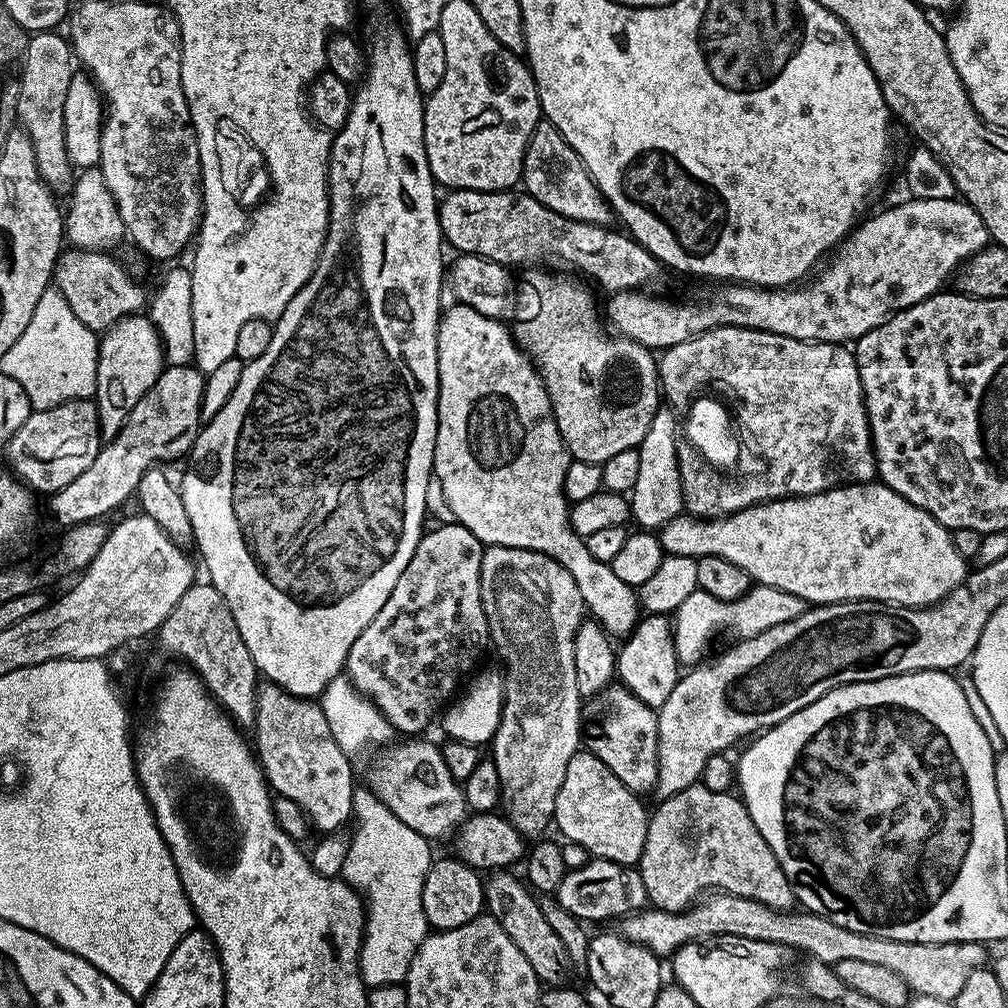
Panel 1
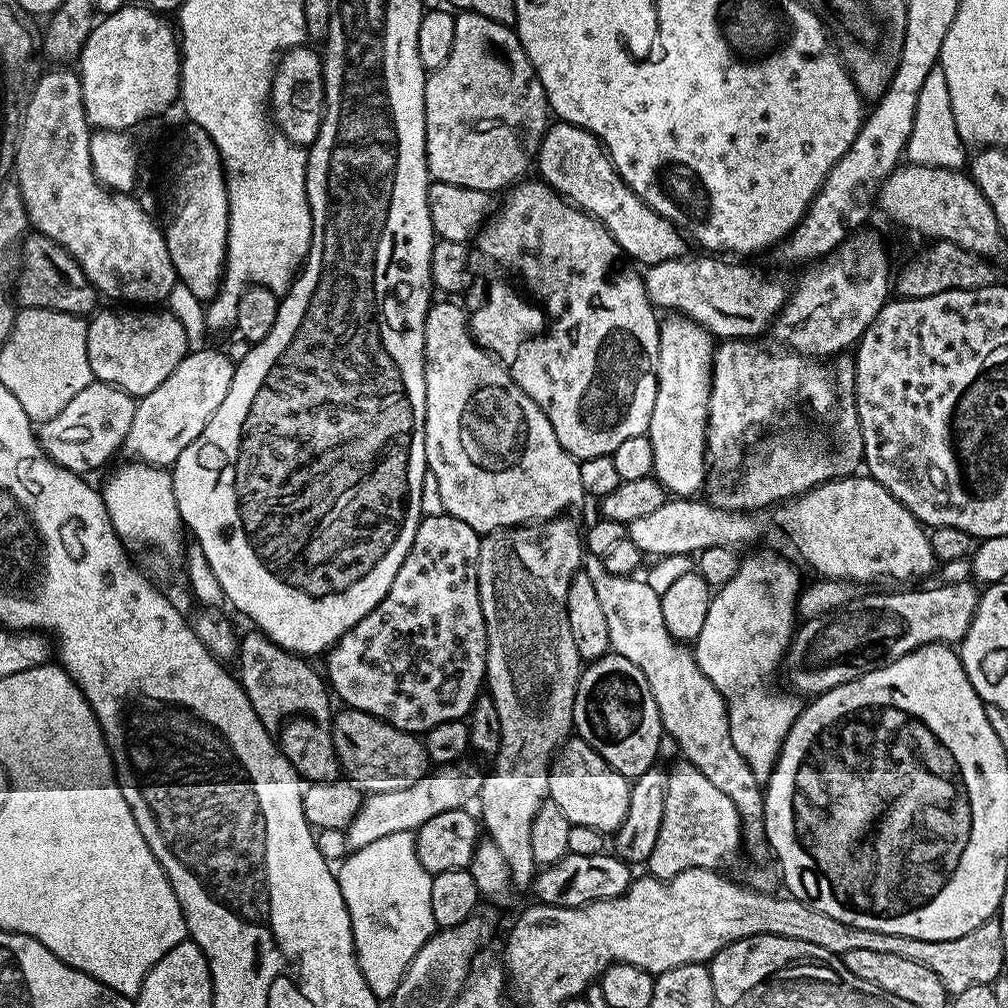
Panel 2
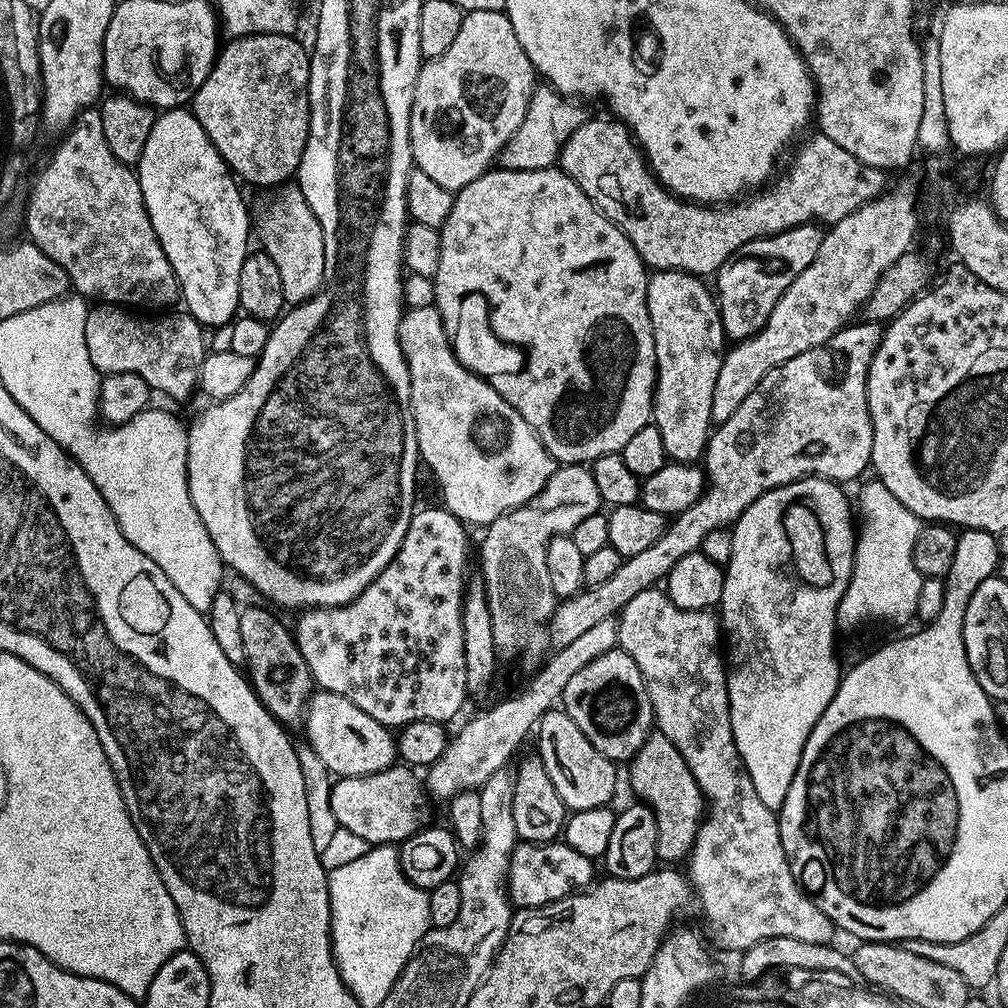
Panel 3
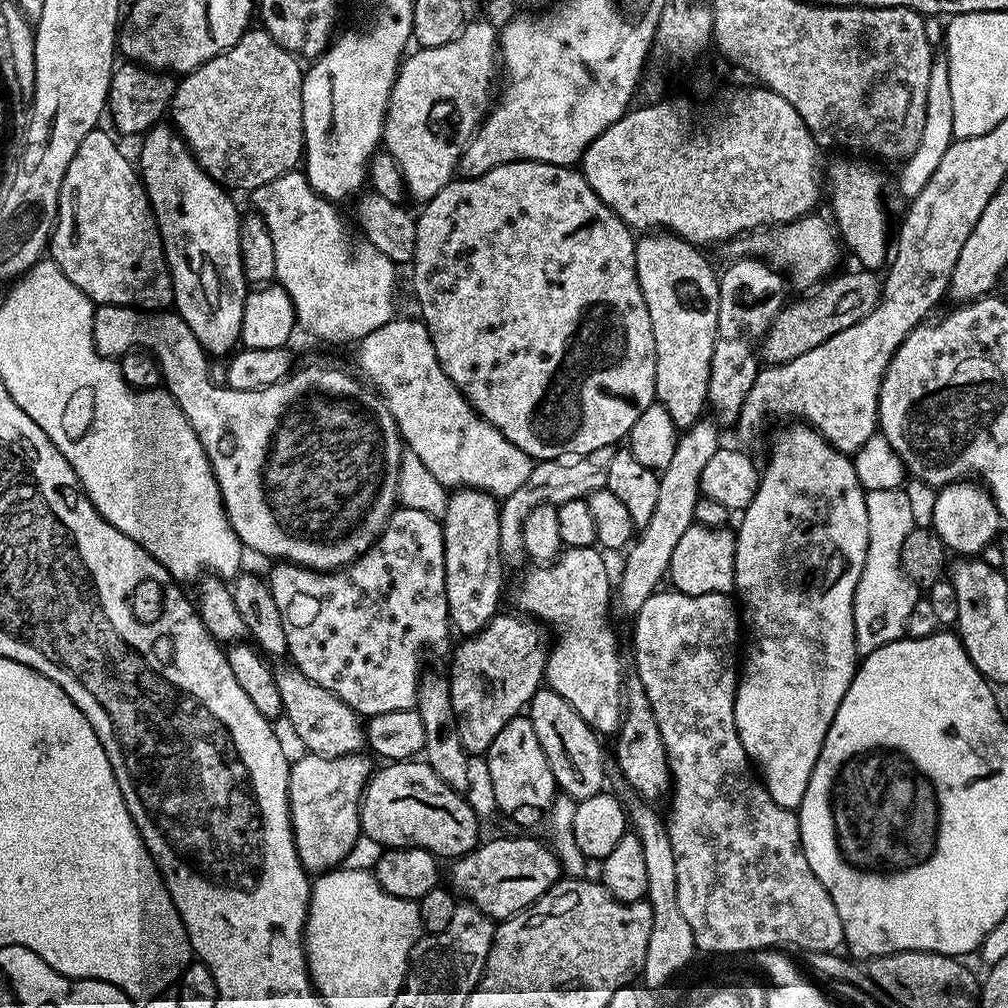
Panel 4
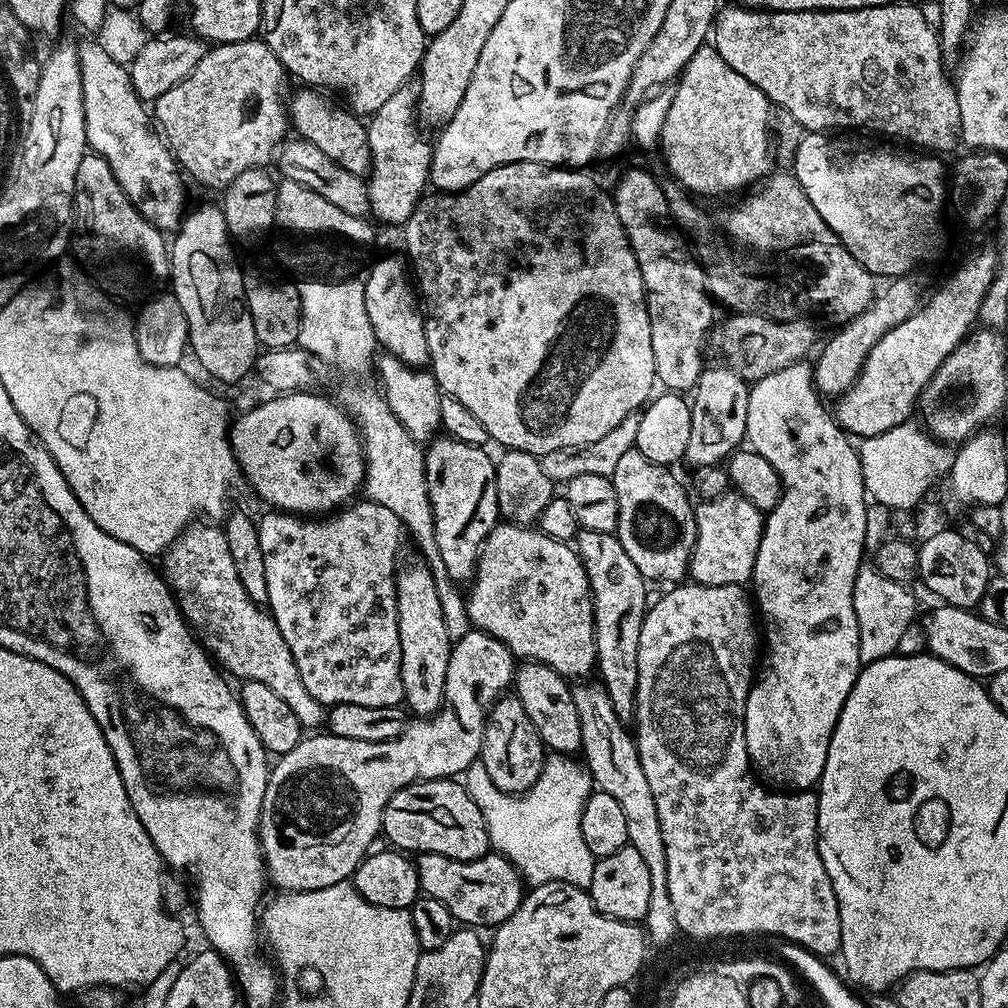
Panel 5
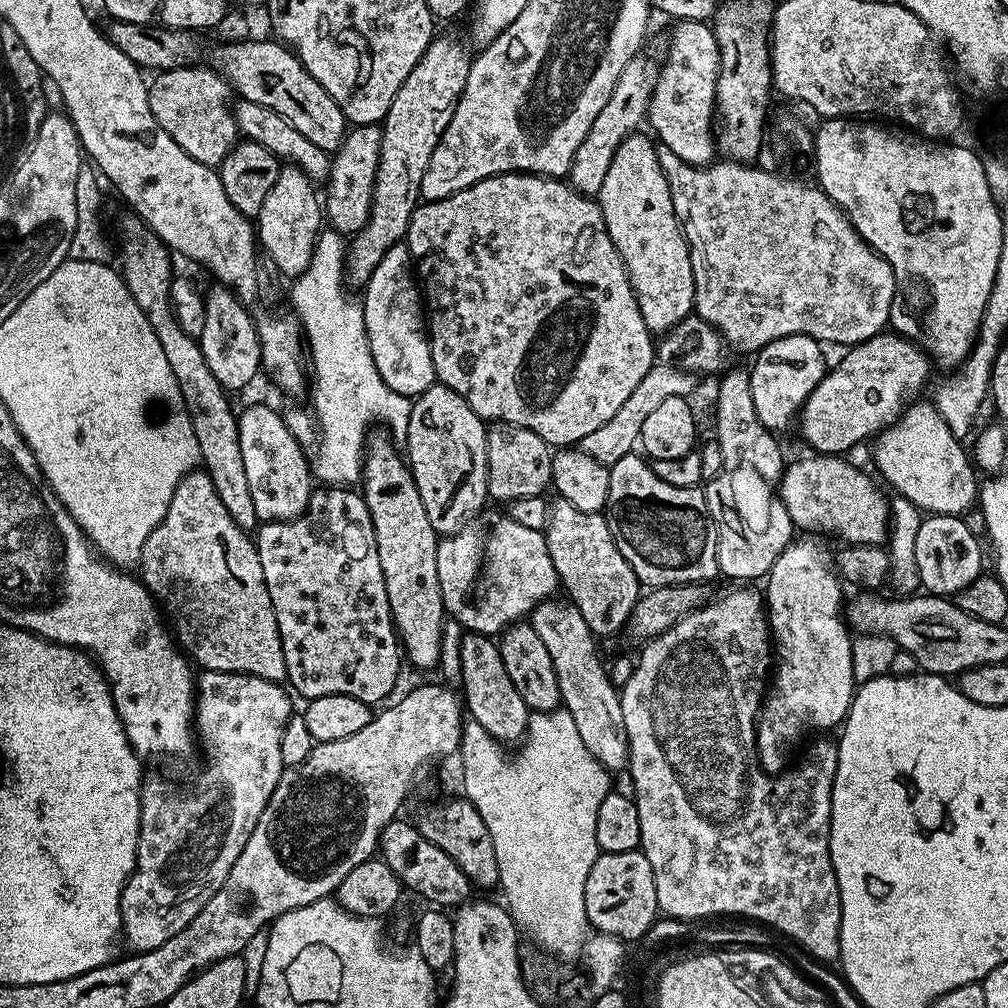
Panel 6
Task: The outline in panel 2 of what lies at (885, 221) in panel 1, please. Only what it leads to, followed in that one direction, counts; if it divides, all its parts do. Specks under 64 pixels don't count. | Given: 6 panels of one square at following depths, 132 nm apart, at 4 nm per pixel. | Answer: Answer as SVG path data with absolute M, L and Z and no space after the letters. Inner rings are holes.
M700 254L704 256L692 256L679 260L667 260L651 265L643 273L642 279L646 286L646 294L650 298L652 307L663 310L668 314L689 316L694 322L698 322L712 333L713 337L720 340L746 340L760 338L763 332L767 333L776 322L785 304L788 303L790 288L787 288L780 280L772 276L763 276L752 268L747 268L747 263L731 264L731 259L721 258L716 254Z

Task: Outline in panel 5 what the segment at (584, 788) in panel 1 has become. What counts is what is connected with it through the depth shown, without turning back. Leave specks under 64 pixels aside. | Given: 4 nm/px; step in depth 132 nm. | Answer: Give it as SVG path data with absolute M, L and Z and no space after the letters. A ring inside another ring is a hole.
M524 662L517 667L514 677L514 694L522 702L534 730L542 738L545 749L556 754L580 752L582 726L578 722L578 706L574 706L573 685L550 666L535 662Z

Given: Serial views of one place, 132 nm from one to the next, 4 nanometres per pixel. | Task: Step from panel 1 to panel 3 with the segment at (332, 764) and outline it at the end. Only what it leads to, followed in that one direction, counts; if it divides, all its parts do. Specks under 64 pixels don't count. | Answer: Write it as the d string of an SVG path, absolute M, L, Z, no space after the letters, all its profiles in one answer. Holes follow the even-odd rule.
M245 607L240 613L242 618L242 646L246 646L246 658L244 659L246 676L256 692L256 697L274 719L279 720L285 726L299 725L304 719L308 700L314 691L314 681L310 674L310 666L306 666L306 658L302 658L302 654L296 645L295 635L290 631L289 625L287 628L275 616L277 613L272 612L267 612L264 608Z

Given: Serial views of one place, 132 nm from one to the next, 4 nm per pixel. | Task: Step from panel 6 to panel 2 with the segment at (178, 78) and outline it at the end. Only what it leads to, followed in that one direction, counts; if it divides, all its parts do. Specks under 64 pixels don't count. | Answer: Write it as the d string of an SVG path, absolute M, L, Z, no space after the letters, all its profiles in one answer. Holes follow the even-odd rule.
M312 46L290 48L283 53L276 66L276 76L272 79L272 95L270 97L270 112L281 132L289 140L301 146L311 146L318 138L318 130L324 121L324 61L321 53Z

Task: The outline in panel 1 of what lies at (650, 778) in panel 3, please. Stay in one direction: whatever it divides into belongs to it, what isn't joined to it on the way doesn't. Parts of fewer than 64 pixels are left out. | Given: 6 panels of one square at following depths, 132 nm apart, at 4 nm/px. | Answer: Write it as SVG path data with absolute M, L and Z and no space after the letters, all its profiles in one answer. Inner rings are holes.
M698 782L694 786L686 786L686 790L681 790L679 794L659 801L655 806L656 812L654 808L648 817L646 846L638 865L651 907L663 912L684 912L692 907L697 897L709 890L729 892L781 910L791 909L797 903L796 895L792 893L792 883L786 878L766 838L758 834L758 826L754 826L754 818L750 818L739 795L731 791L715 792Z

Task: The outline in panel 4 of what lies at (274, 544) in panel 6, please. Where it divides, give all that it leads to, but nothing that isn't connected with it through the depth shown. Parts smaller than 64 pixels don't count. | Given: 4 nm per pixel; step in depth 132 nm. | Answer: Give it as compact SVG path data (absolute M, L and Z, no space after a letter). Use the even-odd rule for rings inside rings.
M397 507L372 548L354 563L334 572L315 572L313 568L287 562L271 566L266 573L268 588L274 594L278 614L282 614L288 656L299 672L306 674L310 682L318 682L322 690L330 690L361 718L390 714L390 710L415 709L424 651L442 647L450 633L444 526L433 513Z

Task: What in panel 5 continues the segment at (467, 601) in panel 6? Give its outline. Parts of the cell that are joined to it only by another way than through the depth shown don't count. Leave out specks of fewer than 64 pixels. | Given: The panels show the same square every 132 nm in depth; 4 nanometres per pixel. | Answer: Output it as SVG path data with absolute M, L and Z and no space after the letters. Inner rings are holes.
M497 523L480 548L470 587L468 616L473 629L498 638L513 656L550 666L569 681L593 675L596 631L592 588L571 543L550 538L532 526Z

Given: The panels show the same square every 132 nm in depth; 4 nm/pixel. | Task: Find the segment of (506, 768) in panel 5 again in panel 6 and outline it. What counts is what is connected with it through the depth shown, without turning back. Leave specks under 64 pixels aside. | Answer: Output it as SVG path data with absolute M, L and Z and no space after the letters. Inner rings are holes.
M468 632L460 640L460 661L458 661L460 670L459 683L462 687L462 700L466 705L466 712L469 717L482 730L486 730L493 738L500 741L501 744L511 745L511 740L515 742L523 741L527 731L530 719L530 709L526 702L522 702L522 694L518 694L518 689L514 687L514 682L510 682L510 674L506 674L506 665L502 662L500 645L491 636L484 636L481 632Z

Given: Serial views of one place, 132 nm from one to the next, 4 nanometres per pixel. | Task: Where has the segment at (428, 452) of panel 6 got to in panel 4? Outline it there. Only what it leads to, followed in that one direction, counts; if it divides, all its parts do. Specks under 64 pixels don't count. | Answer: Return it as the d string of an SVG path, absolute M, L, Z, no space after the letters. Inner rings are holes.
M477 488L453 491L442 514L444 526L444 565L446 566L446 606L453 629L467 638L478 634L501 611L500 591L504 588L505 557L500 551L500 504L497 497Z

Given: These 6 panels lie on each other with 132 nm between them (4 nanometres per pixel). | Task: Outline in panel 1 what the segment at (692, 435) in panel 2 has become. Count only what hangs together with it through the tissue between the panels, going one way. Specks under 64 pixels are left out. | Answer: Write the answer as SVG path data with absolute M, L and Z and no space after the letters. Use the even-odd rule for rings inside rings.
M671 407L659 408L654 422L650 422L650 430L646 430L646 438L642 438L639 446L640 468L638 482L634 482L634 490L630 493L630 516L644 530L662 529L666 522L678 518L685 511L677 447L674 446L678 435L675 414Z

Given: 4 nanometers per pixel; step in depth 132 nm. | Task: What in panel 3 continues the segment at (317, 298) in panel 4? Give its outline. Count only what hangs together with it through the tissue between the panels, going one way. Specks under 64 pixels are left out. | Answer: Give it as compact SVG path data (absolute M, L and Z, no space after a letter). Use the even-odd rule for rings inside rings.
M288 182L275 189L276 197L260 212L260 217L255 217L254 232L260 235L259 247L271 258L274 266L278 266L278 274L282 277L282 290L284 299L289 305L295 306L308 300L320 291L324 282L324 231L318 226L318 218L310 210L306 198L302 194L299 183Z

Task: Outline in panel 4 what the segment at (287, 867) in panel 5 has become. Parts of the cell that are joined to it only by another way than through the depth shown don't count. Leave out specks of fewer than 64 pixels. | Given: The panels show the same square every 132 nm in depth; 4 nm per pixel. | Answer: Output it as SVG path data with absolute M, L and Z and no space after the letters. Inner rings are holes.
M520 614L504 615L496 615L478 634L461 639L461 644L452 656L448 689L454 702L454 714L458 716L460 737L465 750L470 754L487 753L490 742L498 738L506 722L521 715L532 701L532 695L545 683L544 671L550 647L550 636L545 625ZM304 754L301 760L293 759L288 770L288 809L292 819L292 833L298 858L305 872L319 874L343 865L350 848L358 843L360 830L360 800L374 771L374 764L364 754L354 756L314 756Z

